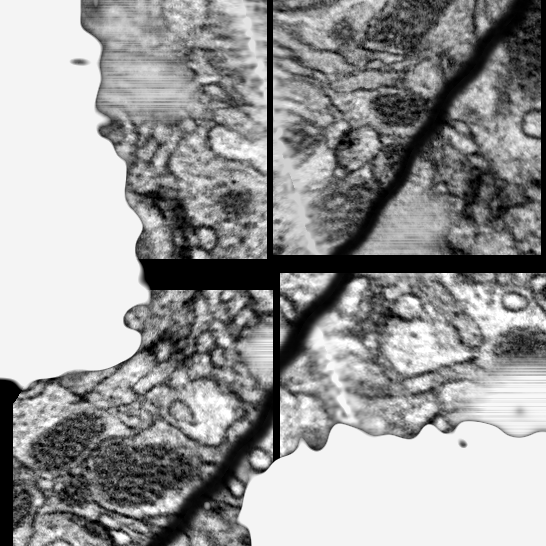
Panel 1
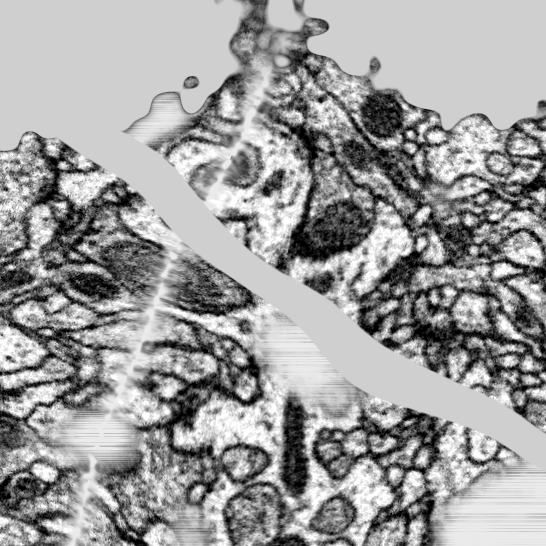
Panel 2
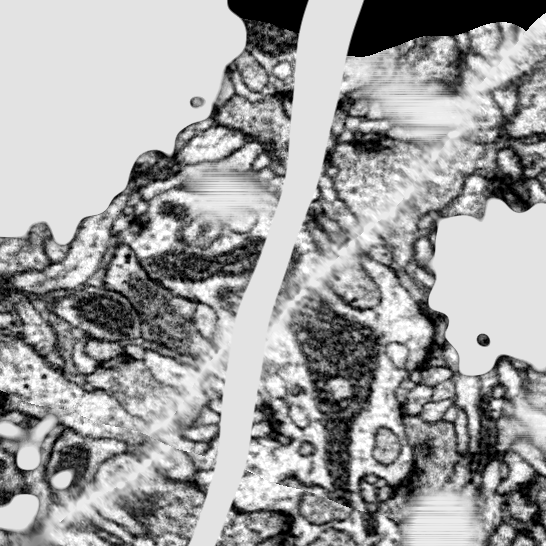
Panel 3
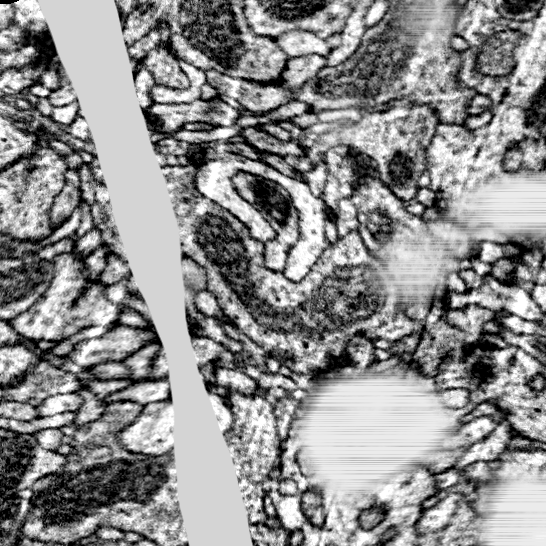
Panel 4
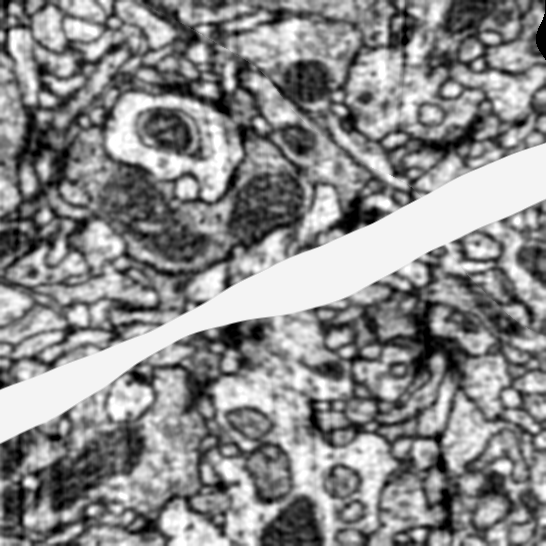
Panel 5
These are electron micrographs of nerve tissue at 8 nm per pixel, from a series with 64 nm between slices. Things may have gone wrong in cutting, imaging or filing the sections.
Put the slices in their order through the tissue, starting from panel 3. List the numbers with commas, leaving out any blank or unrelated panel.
3, 2, 5, 4, 1

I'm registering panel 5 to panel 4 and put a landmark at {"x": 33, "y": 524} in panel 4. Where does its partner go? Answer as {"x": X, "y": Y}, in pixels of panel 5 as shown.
{"x": 34, "y": 518}

